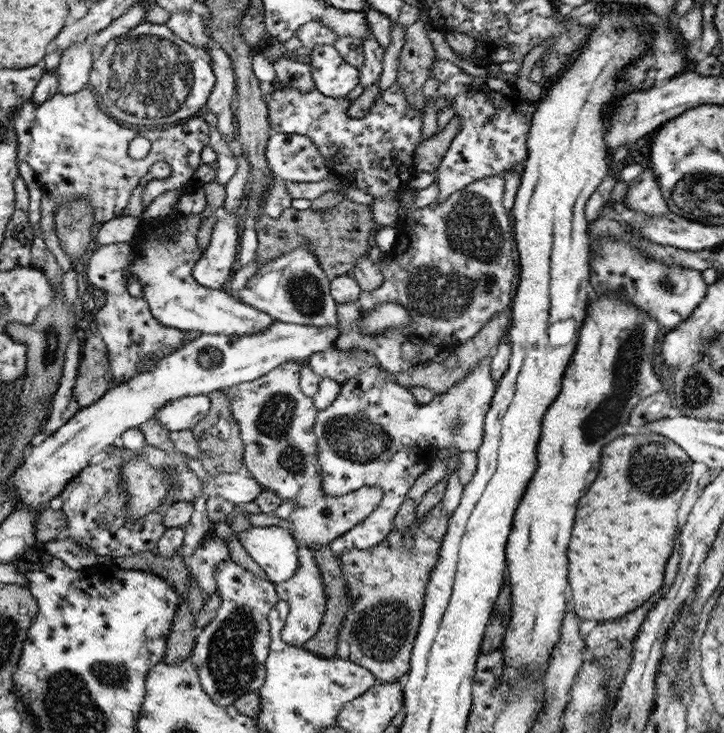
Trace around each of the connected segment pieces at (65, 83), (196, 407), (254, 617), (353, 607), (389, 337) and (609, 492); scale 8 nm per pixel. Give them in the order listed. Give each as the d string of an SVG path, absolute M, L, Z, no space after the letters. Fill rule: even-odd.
M84 41L74 42L64 54L56 69L60 88L58 93L69 95L84 89L93 65L91 46Z
M209 395L184 396L166 403L154 416L170 432L192 429L209 414L212 401Z
M230 555L216 566L216 581L221 598L217 615L196 636L190 658L200 674L200 681L205 691L216 704L228 706L237 698L262 688L264 684L265 662L270 646L268 613L278 604L280 598L275 590L275 583L255 576L251 571L239 566Z
M439 504L405 532L393 528L375 547L350 549L338 556L351 603L338 631L336 656L367 668L377 683L403 681L410 670L426 586L438 562L449 518L444 505Z
M501 175L489 176L453 192L441 203L430 203L410 211L396 226L398 240L388 252L389 256L385 253L383 260L378 260L384 277L383 284L372 292L361 292L354 302L337 304L336 316L342 330L334 344L337 350L366 350L377 358L384 371L404 373L410 371L412 366L418 366L404 360L404 342L425 342L440 349L456 348L478 334L498 312L510 310L519 271L514 250L515 232L512 220L503 207L504 189L505 180ZM382 303L406 306L412 324L408 328L394 328L377 336L362 332L366 313L374 311Z
M628 431L606 444L600 458L598 478L578 504L568 548L568 582L572 588L574 612L582 621L603 623L620 618L642 606L658 588L662 588L664 566L674 550L676 514L690 482L692 463L678 444L656 433Z

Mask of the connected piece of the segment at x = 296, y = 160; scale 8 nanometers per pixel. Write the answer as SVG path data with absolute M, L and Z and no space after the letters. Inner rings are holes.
M273 133L268 139L265 155L273 176L283 181L320 182L331 176L315 144L302 134Z

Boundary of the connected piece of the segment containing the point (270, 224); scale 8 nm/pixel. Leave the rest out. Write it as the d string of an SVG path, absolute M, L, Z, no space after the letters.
M294 198L290 205L290 208L284 209L276 218L270 218L260 211L255 216L255 221L251 221L258 239L258 248L253 261L262 267L305 244L315 254L328 280L351 274L357 260L363 254L367 254L371 246L371 238L379 228L372 218L369 205L354 203L346 198L325 211L312 210L307 207L303 198Z

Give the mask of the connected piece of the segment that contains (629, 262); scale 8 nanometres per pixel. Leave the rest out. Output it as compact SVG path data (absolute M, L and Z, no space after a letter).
M600 239L599 245L591 254L590 286L592 293L600 296L611 290L617 292L628 303L634 303L638 309L654 317L661 327L674 330L686 322L702 303L708 287L702 271L666 265L654 259L647 259L636 247L624 239Z

